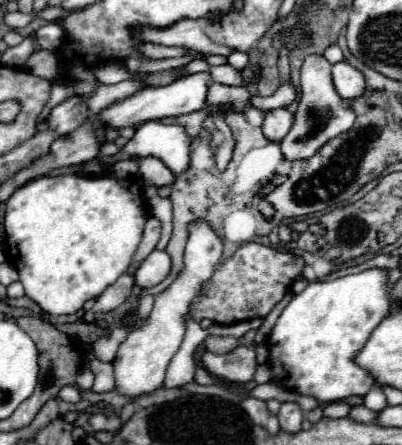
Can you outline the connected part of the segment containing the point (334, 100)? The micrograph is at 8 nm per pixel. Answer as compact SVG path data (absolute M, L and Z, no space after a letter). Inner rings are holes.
M308 55L302 65L300 77L300 95L298 95L298 111L294 115L294 125L288 135L282 139L282 153L288 159L308 159L330 139L352 129L356 113L352 107L336 93L330 75L332 65L322 55Z

